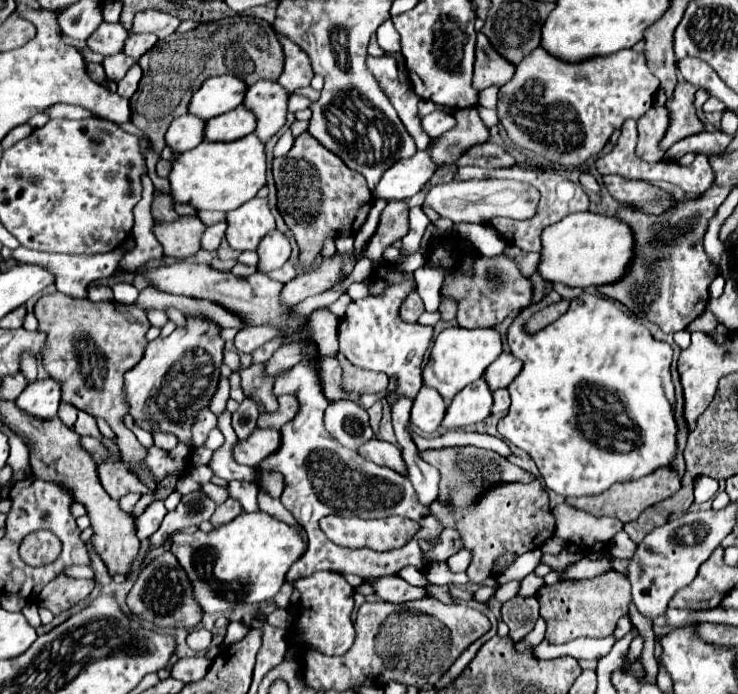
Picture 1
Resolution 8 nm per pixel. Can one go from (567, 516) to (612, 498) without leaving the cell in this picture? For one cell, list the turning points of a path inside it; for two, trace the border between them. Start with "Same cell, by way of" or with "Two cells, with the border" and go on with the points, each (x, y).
Two cells, with the border (565, 503), (597, 517), (616, 517), (618, 518), (618, 520), (620, 520), (620, 522), (624, 523)

